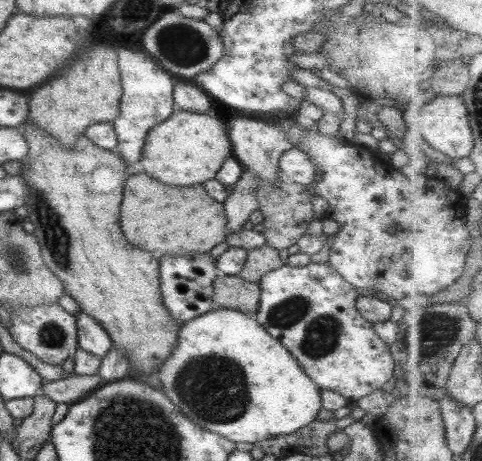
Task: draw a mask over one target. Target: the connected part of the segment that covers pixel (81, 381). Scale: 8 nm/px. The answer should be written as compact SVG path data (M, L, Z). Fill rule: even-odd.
M97 374L92 376L70 375L64 379L46 382L46 384L41 385L38 395L44 394L54 403L64 403L70 406L88 397L98 388L100 382Z

